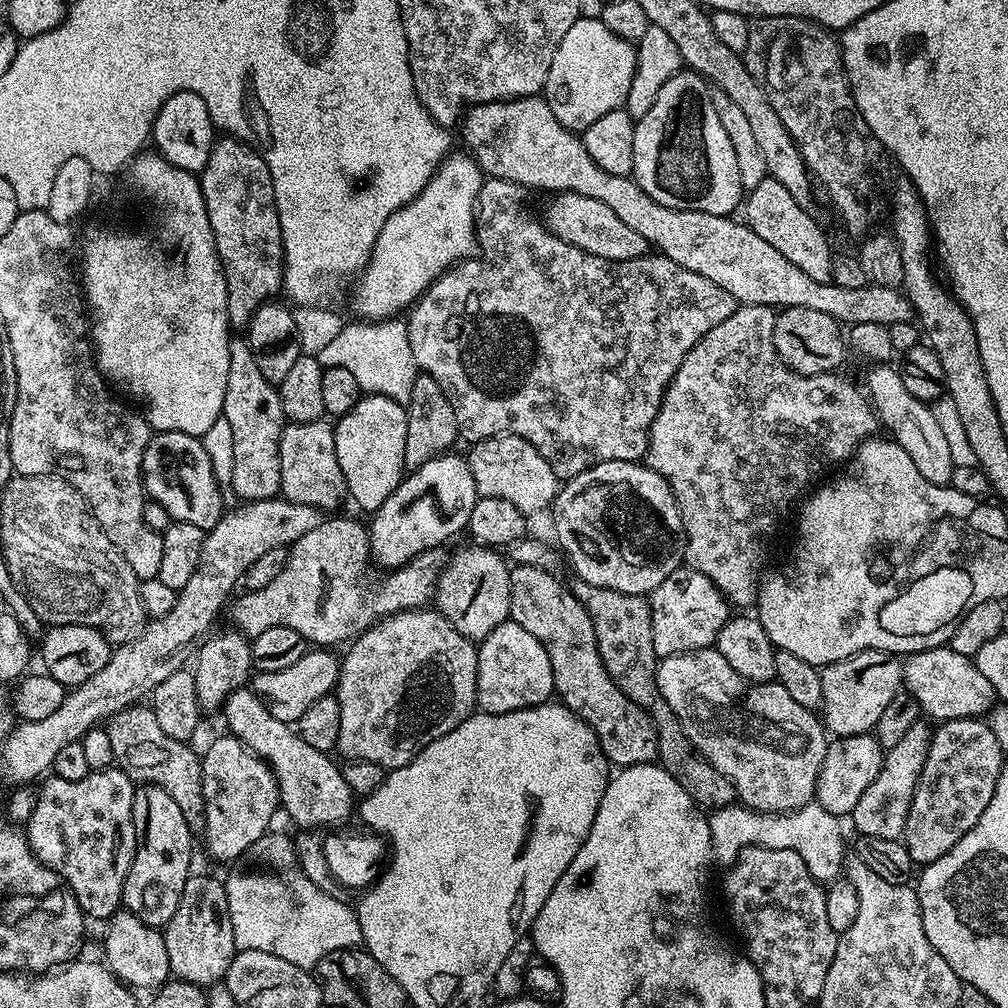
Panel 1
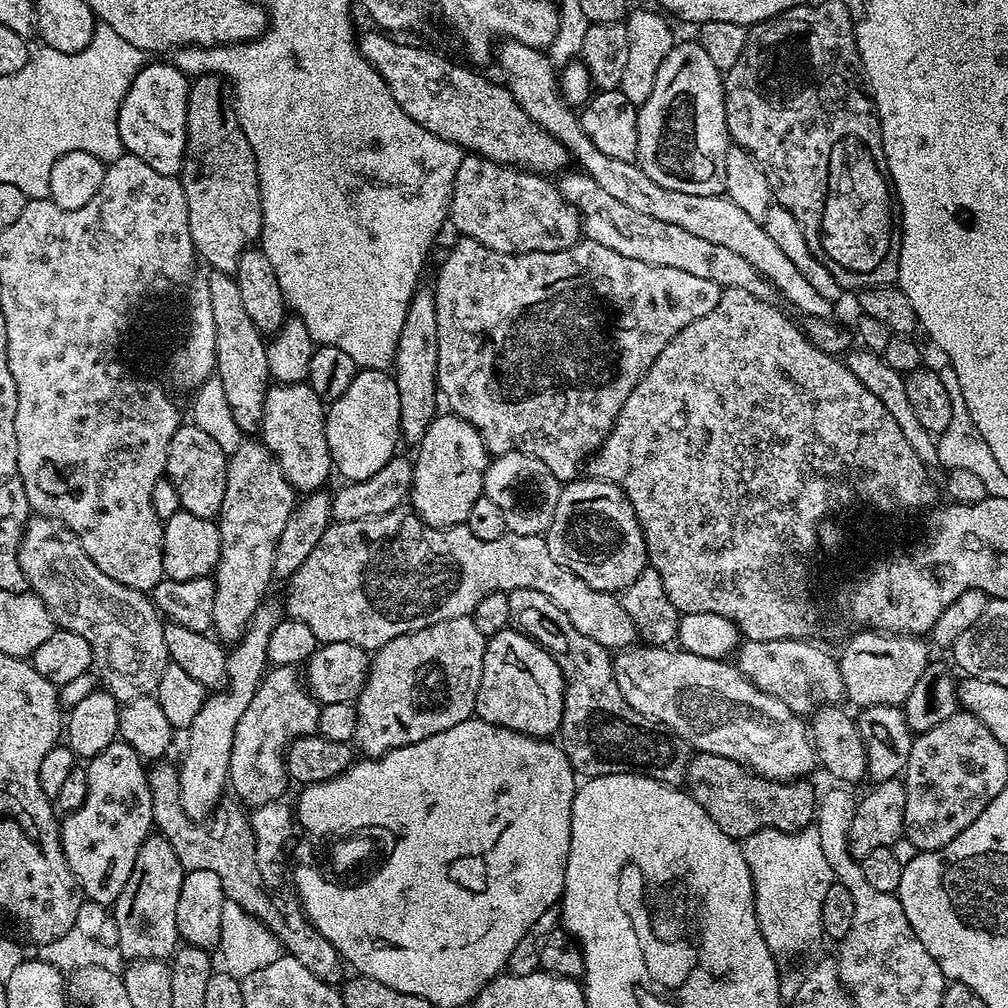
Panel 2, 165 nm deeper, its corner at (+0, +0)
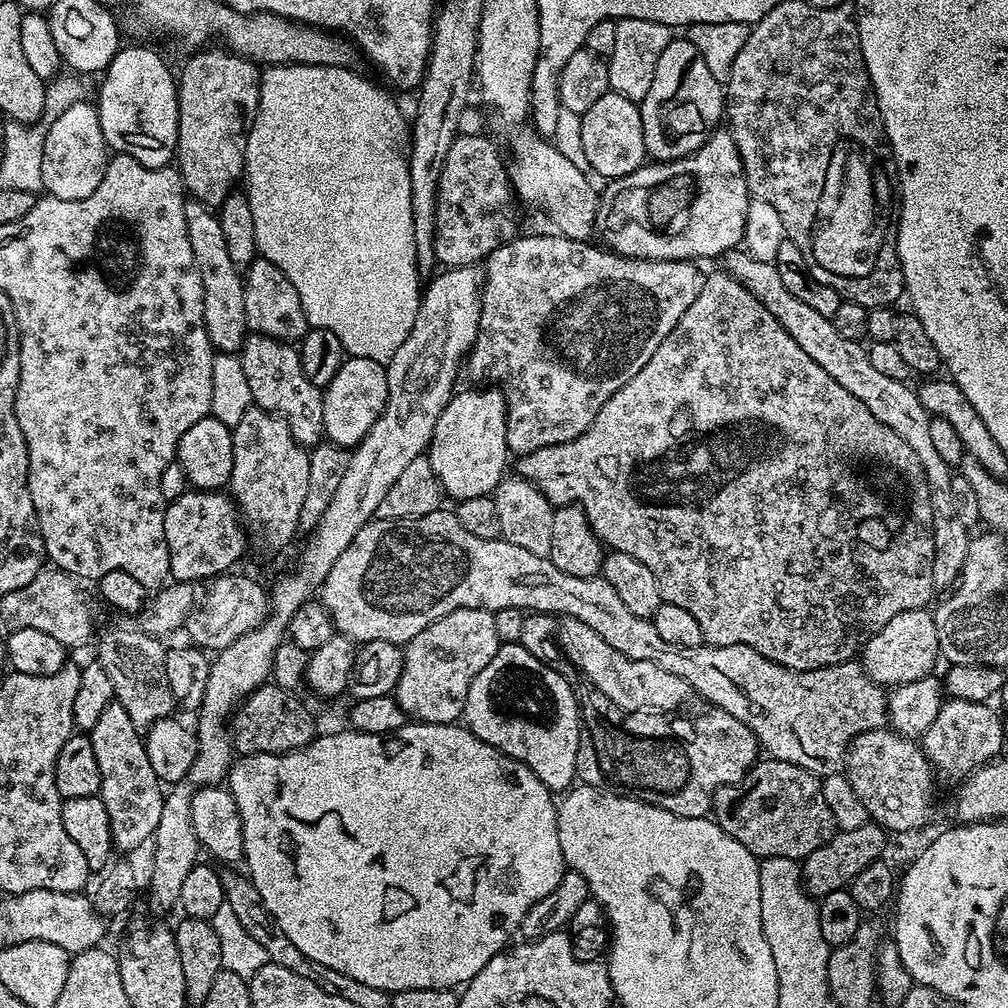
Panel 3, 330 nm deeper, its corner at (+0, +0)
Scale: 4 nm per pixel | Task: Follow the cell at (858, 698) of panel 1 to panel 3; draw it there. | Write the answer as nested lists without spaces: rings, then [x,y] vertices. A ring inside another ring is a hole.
[[[919,608],[906,610],[890,618],[890,622],[886,622],[886,626],[878,630],[878,634],[874,634],[864,643],[863,656],[864,673],[881,686],[914,682],[918,678],[929,675],[940,656],[935,615],[928,608]]]

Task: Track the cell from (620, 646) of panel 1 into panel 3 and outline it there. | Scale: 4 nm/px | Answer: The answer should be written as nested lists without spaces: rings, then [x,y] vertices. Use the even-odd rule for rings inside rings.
[[[771,758],[757,759],[739,784],[719,788],[712,795],[711,815],[720,829],[758,858],[781,856],[802,862],[818,846],[826,846],[837,831],[817,776],[797,764]]]

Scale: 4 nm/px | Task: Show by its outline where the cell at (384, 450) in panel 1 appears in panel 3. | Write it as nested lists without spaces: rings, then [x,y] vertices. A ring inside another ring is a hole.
[[[348,356],[338,374],[334,374],[334,378],[322,392],[325,437],[339,448],[355,448],[362,442],[362,438],[366,438],[378,414],[382,414],[387,393],[388,369],[385,365],[374,362],[374,358]]]

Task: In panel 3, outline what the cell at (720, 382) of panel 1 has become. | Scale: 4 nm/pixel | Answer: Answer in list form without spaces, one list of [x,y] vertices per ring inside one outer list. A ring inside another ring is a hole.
[[[726,270],[719,271],[712,273],[709,271],[705,275],[702,290],[698,294],[698,298],[694,298],[694,302],[690,302],[690,310],[686,310],[674,326],[674,330],[670,330],[670,334],[666,334],[662,346],[658,346],[658,350],[654,350],[650,362],[646,362],[646,366],[642,366],[642,370],[638,370],[638,374],[634,374],[634,378],[630,378],[630,382],[626,382],[626,386],[622,386],[622,390],[618,390],[618,394],[611,396],[606,402],[606,406],[602,406],[602,410],[598,410],[594,422],[590,422],[590,426],[585,432],[578,434],[578,438],[574,438],[570,442],[542,446],[542,450],[534,450],[519,457],[515,461],[515,464],[517,463],[515,471],[521,478],[530,481],[552,505],[575,504],[576,507],[582,509],[588,519],[588,525],[591,526],[593,534],[599,538],[601,545],[607,546],[613,552],[630,554],[630,558],[638,558],[638,562],[642,562],[642,566],[648,567],[650,574],[654,574],[654,578],[658,582],[661,601],[674,606],[682,606],[682,610],[687,610],[694,618],[694,622],[698,622],[704,635],[705,645],[713,648],[734,646],[735,644],[750,646],[754,650],[758,650],[758,654],[762,654],[770,662],[780,664],[795,672],[809,672],[815,668],[847,664],[855,657],[852,656],[855,652],[857,655],[863,649],[864,643],[871,636],[878,634],[878,630],[882,630],[882,626],[886,626],[886,622],[890,622],[890,618],[894,618],[906,610],[928,608],[933,603],[932,567],[936,547],[934,546],[932,511],[927,502],[926,478],[920,470],[918,458],[914,458],[914,450],[910,450],[910,446],[906,446],[906,442],[902,442],[902,438],[898,438],[898,434],[894,434],[894,430],[890,430],[890,426],[878,422],[878,418],[874,418],[874,414],[870,414],[870,410],[866,410],[866,406],[862,402],[858,402],[858,398],[854,398],[854,394],[850,394],[850,390],[838,386],[838,382],[834,382],[834,378],[830,378],[830,374],[826,374],[826,370],[822,370],[822,366],[818,366],[818,362],[814,362],[814,358],[810,358],[810,354],[806,354],[806,350],[802,350],[802,346],[798,346],[798,342],[794,342],[794,338],[790,338],[790,334],[786,334],[786,330],[780,325],[778,318],[774,318],[774,314],[770,314],[770,310],[766,310],[766,306],[762,306],[762,302],[758,302],[758,298],[754,298],[754,294],[750,294],[746,285],[738,282]]]

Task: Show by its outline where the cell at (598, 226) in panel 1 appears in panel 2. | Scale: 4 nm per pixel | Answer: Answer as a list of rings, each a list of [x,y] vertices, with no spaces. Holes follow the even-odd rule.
[[[475,154],[465,155],[464,161],[458,166],[458,174],[456,181],[452,187],[452,203],[450,205],[450,224],[460,231],[461,237],[477,240],[482,242],[482,246],[486,246],[490,250],[498,250],[499,252],[561,252],[567,248],[573,248],[575,244],[579,244],[582,239],[582,221],[576,207],[572,204],[567,204],[564,200],[564,195],[561,194],[559,187],[555,183],[552,184],[547,175],[537,174],[527,170],[521,170],[515,166],[499,164],[493,160],[487,160],[485,156],[477,156]]]

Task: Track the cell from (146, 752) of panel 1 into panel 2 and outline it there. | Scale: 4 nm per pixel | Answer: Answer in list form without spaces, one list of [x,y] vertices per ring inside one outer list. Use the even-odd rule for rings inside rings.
[[[156,762],[148,768],[148,781],[152,787],[152,822],[155,831],[164,836],[170,842],[170,846],[174,846],[174,854],[178,854],[178,862],[182,862],[184,871],[210,870],[218,874],[218,878],[222,878],[225,897],[238,902],[242,910],[262,921],[280,939],[283,951],[287,955],[302,962],[302,966],[306,966],[306,970],[310,970],[310,974],[314,974],[319,980],[333,986],[339,985],[346,968],[338,949],[310,923],[299,903],[287,904],[284,900],[275,900],[264,889],[266,880],[256,865],[252,822],[245,809],[235,799],[224,798],[221,799],[215,813],[207,820],[192,820],[186,814],[186,810],[182,810],[180,773],[177,765],[164,763],[168,762]]]

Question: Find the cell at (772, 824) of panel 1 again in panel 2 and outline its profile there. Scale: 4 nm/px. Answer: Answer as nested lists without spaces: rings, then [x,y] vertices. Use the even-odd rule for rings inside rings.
[[[814,826],[804,828],[800,832],[783,832],[773,828],[763,828],[750,834],[742,841],[746,866],[754,882],[756,895],[756,917],[762,938],[766,938],[766,946],[770,946],[772,955],[800,956],[808,952],[819,940],[822,940],[820,919],[822,918],[822,902],[826,898],[826,890],[834,882],[830,865],[822,854],[822,841],[818,838],[818,830]]]

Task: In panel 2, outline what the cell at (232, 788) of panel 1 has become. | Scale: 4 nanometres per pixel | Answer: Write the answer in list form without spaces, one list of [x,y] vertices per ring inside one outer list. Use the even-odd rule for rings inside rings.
[[[269,667],[265,671],[254,698],[250,698],[250,706],[246,706],[234,730],[228,782],[231,791],[236,791],[235,799],[241,805],[255,810],[283,797],[280,795],[290,785],[286,763],[288,746],[300,736],[310,736],[316,732],[321,707],[320,701],[313,698],[296,668]]]

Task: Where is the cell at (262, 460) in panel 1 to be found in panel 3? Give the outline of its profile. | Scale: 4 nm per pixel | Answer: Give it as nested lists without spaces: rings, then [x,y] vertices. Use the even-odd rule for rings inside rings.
[[[185,199],[186,234],[190,238],[190,250],[194,250],[194,262],[198,266],[198,278],[204,287],[204,325],[216,352],[239,353],[250,335],[246,322],[246,298],[241,269],[231,261],[222,235],[220,217],[200,200]]]

